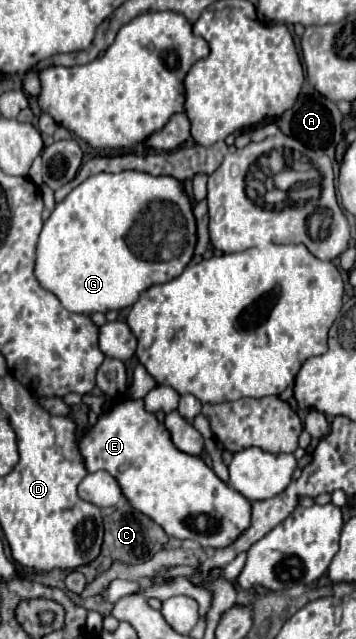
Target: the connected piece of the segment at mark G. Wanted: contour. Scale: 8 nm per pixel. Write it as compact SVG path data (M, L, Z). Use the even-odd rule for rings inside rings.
M140 171L98 173L90 175L84 183L72 189L44 221L36 245L34 275L38 283L44 289L52 291L68 311L84 315L96 311L106 313L110 309L130 307L132 303L136 303L144 289L172 281L176 275L180 275L192 259L194 243L196 225L192 215L192 203L188 201L182 185L174 177L154 177ZM140 255L172 255L172 259L150 261Z

